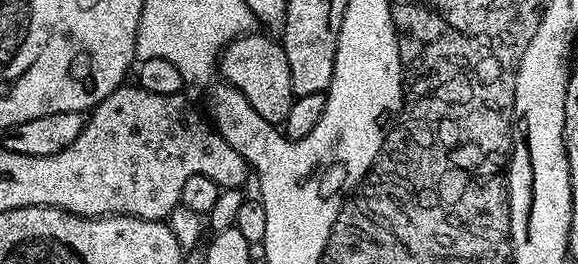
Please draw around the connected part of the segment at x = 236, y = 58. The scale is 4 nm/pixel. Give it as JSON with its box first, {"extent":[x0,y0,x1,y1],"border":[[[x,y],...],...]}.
{"extent":[218,34,297,126],"border":[[[245,34],[231,40],[220,56],[218,72],[227,83],[246,94],[246,102],[250,102],[266,122],[280,126],[290,114],[290,106],[297,97],[290,86],[290,62],[286,62],[286,50],[279,39],[256,35]]]}

